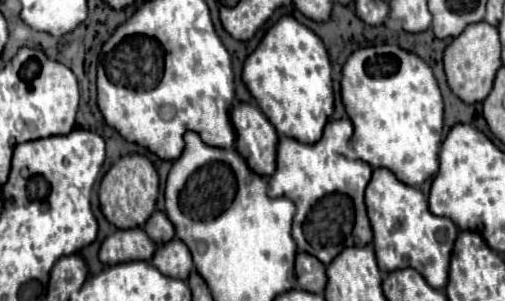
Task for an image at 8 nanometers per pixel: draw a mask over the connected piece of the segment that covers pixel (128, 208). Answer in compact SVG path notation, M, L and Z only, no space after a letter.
M126 155L120 161L116 161L110 171L102 177L100 183L100 207L104 217L116 225L118 229L132 229L132 227L144 227L146 219L156 207L156 195L158 195L158 173L148 157L144 155Z

